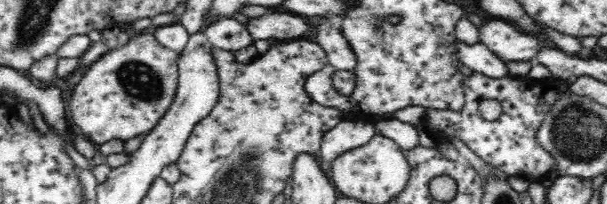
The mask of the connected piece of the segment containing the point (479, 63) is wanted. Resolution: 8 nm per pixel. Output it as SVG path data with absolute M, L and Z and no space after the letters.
M456 38L451 47L455 49L457 60L475 72L496 79L511 76L506 62L481 42L467 44Z

